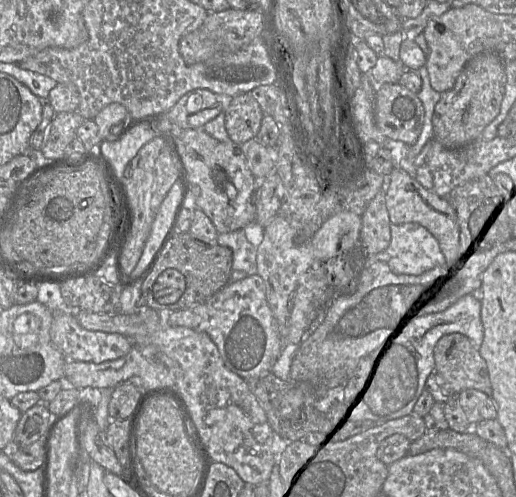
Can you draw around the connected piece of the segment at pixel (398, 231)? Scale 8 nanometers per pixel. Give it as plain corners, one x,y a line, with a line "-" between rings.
390,223
390,243
381,253
368,255
368,263
382,261
396,275
420,275
442,264
438,241
417,223

